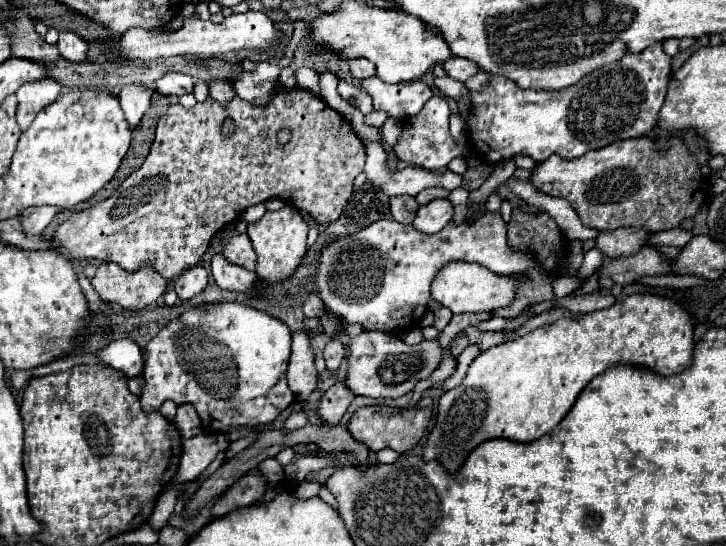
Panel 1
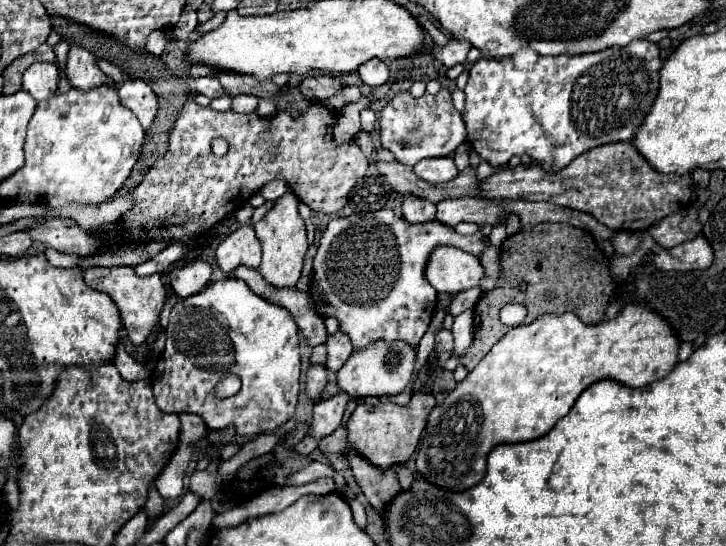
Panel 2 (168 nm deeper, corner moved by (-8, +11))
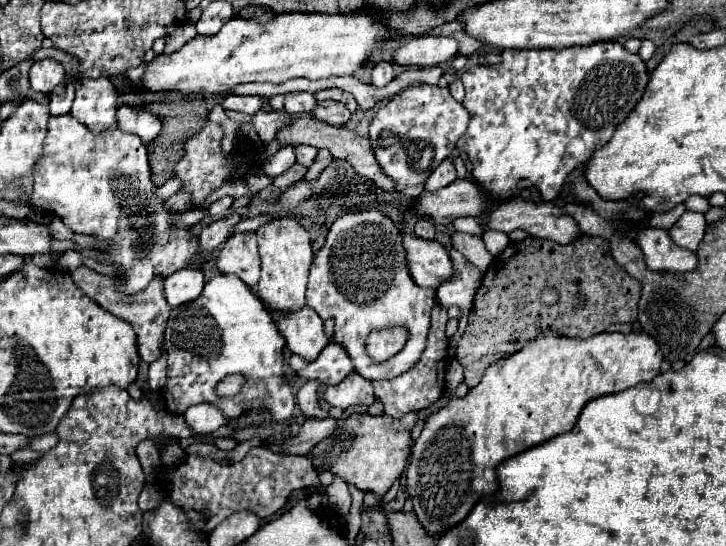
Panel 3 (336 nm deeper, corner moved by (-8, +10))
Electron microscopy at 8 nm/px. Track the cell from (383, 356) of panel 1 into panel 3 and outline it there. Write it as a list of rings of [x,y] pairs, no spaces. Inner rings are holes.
[[[350,373],[340,385],[326,387],[324,399],[330,407],[348,409],[352,405],[372,405],[374,393],[372,393],[372,381],[360,377],[358,373]]]

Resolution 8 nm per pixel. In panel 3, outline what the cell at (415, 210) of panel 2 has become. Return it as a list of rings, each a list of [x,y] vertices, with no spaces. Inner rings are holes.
[[[418,219],[418,221],[416,221],[414,231],[416,231],[416,235],[418,235],[418,237],[428,239],[428,241],[432,241],[432,239],[434,239],[434,233],[436,233],[434,223],[432,223],[430,219]]]

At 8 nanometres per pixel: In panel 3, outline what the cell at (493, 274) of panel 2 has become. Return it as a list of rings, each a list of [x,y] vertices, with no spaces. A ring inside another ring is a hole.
[[[452,233],[450,237],[450,243],[456,251],[460,251],[470,263],[474,263],[480,271],[486,271],[490,261],[492,261],[492,255],[486,251],[484,247],[484,241],[482,237],[476,237],[476,235],[468,235],[468,233]]]

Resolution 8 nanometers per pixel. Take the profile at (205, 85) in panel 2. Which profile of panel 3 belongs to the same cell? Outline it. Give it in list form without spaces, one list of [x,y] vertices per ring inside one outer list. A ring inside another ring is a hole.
[[[228,95],[222,99],[222,107],[232,109],[232,111],[242,111],[242,113],[258,113],[262,107],[262,99],[256,95]]]

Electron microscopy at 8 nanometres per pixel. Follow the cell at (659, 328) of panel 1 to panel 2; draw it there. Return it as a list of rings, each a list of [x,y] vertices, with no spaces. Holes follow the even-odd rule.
[[[640,302],[624,304],[616,318],[598,324],[584,324],[576,314],[568,312],[564,316],[546,314],[528,326],[516,326],[496,342],[482,362],[468,372],[452,392],[448,392],[446,400],[438,408],[432,410],[420,440],[416,470],[436,486],[450,488],[454,492],[472,488],[484,478],[486,456],[496,444],[528,442],[548,434],[554,424],[570,412],[576,398],[598,380],[612,378],[630,388],[644,388],[668,376],[678,362],[678,350],[680,340],[676,340],[670,322]]]

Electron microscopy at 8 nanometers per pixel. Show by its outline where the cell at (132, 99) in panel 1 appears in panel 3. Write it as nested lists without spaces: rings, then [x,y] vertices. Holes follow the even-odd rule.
[[[124,105],[118,109],[118,129],[122,129],[124,133],[134,133],[144,143],[150,143],[160,133],[162,123],[158,117],[142,107]]]

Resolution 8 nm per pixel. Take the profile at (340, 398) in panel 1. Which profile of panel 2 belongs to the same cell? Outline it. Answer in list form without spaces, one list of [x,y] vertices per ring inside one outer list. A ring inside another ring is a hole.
[[[338,392],[332,398],[316,402],[314,404],[314,418],[312,418],[310,434],[294,450],[298,454],[302,454],[302,456],[312,454],[318,448],[320,438],[332,434],[342,424],[342,416],[344,416],[344,410],[346,410],[350,400],[352,398],[346,392]]]

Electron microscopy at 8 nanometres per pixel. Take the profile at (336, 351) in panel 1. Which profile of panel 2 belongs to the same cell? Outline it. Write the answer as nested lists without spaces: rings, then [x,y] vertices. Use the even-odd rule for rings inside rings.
[[[336,332],[336,334],[328,336],[326,348],[328,348],[328,362],[326,362],[326,366],[330,370],[334,370],[334,372],[344,366],[344,362],[350,358],[350,354],[354,350],[352,342],[348,340],[348,334],[344,334],[344,332]]]

